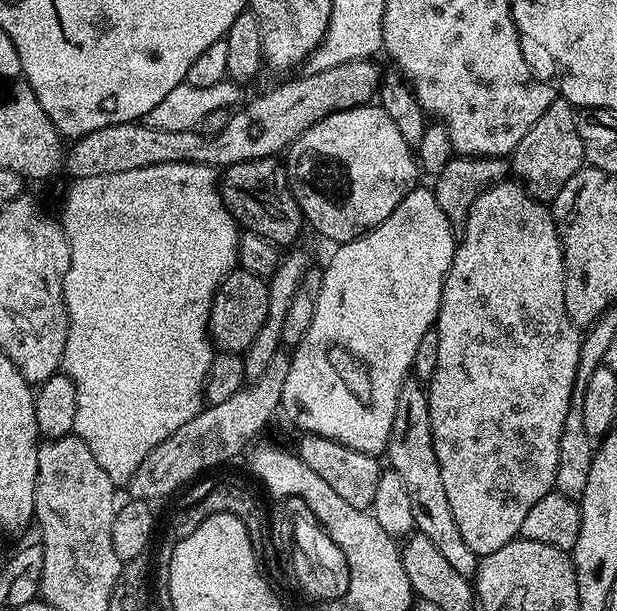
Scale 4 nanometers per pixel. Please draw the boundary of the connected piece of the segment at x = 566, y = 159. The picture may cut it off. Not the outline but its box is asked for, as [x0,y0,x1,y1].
[509,95,584,203]

